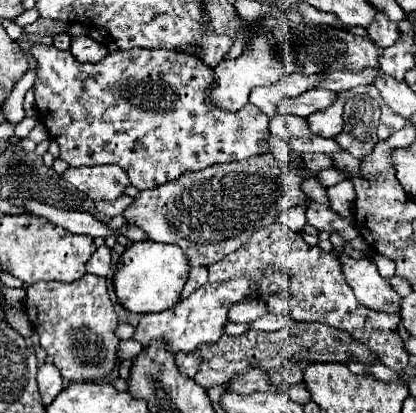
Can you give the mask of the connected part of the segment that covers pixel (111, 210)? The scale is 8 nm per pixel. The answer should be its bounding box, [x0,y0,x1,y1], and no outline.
[96,194,134,218]

